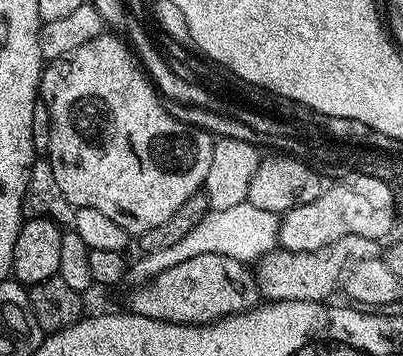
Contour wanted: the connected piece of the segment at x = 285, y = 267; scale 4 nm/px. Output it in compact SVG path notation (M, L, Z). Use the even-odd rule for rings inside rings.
M348 234L329 248L315 252L287 252L275 250L263 256L256 264L259 291L267 301L276 300L317 300L326 302L334 291L339 291L348 269L361 260L377 260L380 256L379 241L360 238L360 234Z

